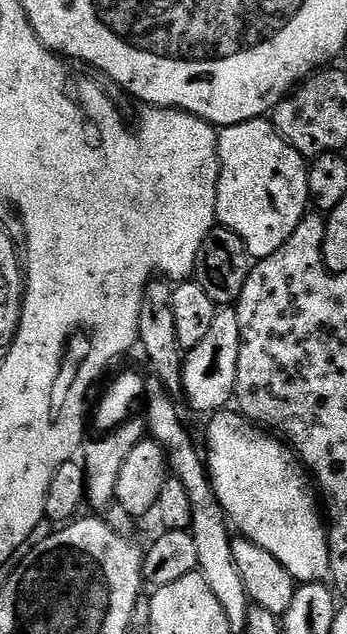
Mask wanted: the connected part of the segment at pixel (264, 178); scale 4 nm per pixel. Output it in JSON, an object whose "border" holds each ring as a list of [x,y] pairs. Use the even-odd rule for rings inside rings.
{"border":[[[269,118],[250,119],[246,123],[237,123],[218,131],[218,192],[216,193],[216,219],[236,237],[240,237],[246,246],[251,260],[266,259],[300,225],[300,221],[308,213],[311,206],[308,193],[307,160],[292,145],[288,145],[278,134],[277,127]]]}

